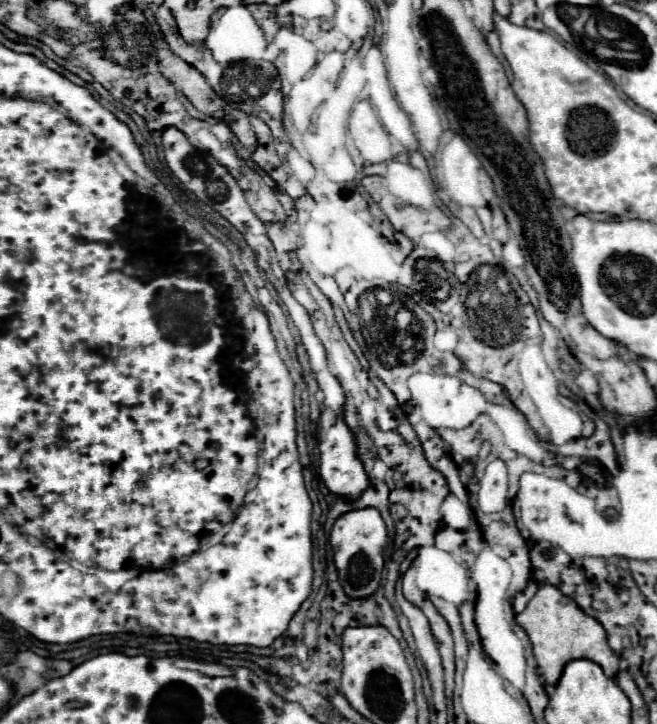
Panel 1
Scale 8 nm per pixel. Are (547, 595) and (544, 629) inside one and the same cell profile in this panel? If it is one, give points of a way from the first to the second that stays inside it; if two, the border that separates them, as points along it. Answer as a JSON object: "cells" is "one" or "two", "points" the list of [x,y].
{"cells":"one","points":[[550,610]]}

